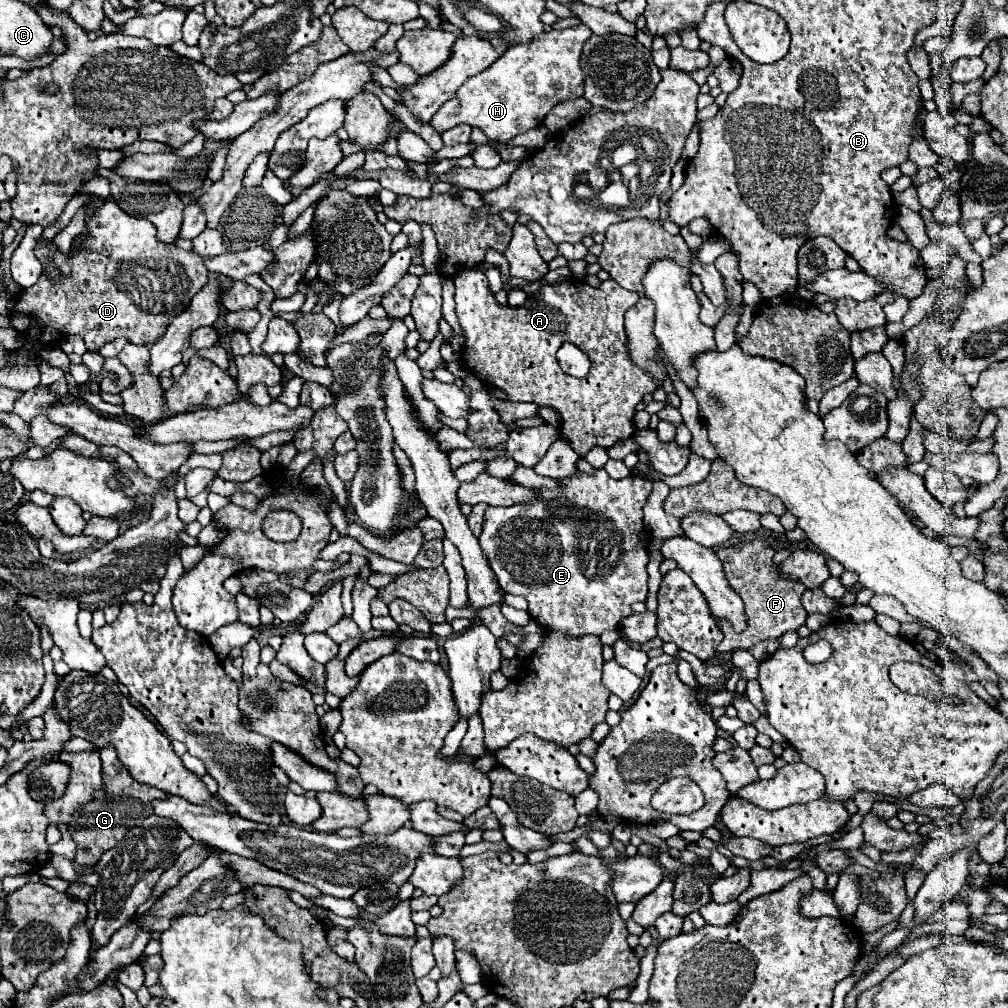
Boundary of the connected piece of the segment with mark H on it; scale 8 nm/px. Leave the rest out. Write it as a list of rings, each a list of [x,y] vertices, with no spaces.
[[[580,22],[574,28],[544,32],[536,36],[532,44],[510,46],[488,70],[468,78],[456,96],[438,108],[430,126],[438,134],[458,124],[478,126],[490,140],[498,140],[502,144],[512,136],[542,126],[546,114],[556,102],[582,96],[584,74],[578,62],[582,46],[590,36],[590,28]]]

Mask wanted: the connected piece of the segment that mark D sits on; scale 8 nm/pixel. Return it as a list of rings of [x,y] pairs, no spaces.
[[[108,200],[100,210],[96,210],[96,214],[92,214],[88,222],[88,234],[90,238],[84,242],[84,250],[80,254],[72,254],[70,258],[64,258],[52,242],[44,244],[42,240],[38,240],[36,244],[38,260],[52,256],[62,272],[62,280],[54,284],[46,276],[42,276],[34,286],[22,290],[10,314],[10,324],[18,332],[34,336],[44,344],[58,342],[60,336],[78,334],[84,338],[84,342],[88,342],[88,350],[100,350],[106,342],[112,342],[114,338],[120,336],[128,338],[132,344],[152,344],[156,342],[156,338],[164,334],[170,320],[176,314],[182,314],[188,308],[192,296],[200,292],[202,286],[206,284],[208,270],[200,256],[180,250],[174,244],[158,242],[156,226],[152,226],[152,222],[138,220],[126,214],[116,206],[114,200]]]

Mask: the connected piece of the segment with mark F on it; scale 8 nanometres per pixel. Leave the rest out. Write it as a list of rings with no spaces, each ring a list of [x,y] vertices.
[[[756,538],[752,542],[744,542],[738,546],[718,548],[716,554],[724,566],[724,574],[728,578],[732,590],[736,590],[736,594],[742,598],[744,612],[748,618],[746,630],[734,632],[732,626],[728,626],[728,622],[724,622],[724,618],[714,616],[714,620],[718,622],[718,628],[724,632],[724,640],[718,646],[718,652],[750,650],[758,642],[774,640],[774,638],[782,636],[784,632],[798,630],[806,622],[808,612],[802,606],[802,594],[806,592],[806,586],[796,582],[796,578],[784,578],[782,574],[778,574],[780,564],[774,564],[774,560],[772,560],[774,548],[766,540]]]

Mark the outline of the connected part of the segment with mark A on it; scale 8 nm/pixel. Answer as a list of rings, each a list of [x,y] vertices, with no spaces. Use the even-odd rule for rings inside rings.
[[[480,268],[454,274],[454,284],[456,316],[466,338],[460,360],[486,386],[500,388],[512,402],[536,402],[538,406],[550,406],[558,410],[562,416],[560,434],[580,456],[584,456],[592,446],[602,446],[608,450],[614,442],[626,440],[636,432],[636,404],[642,400],[644,394],[656,390],[656,380],[646,370],[640,370],[640,366],[636,366],[628,354],[624,314],[640,300],[636,292],[624,290],[612,280],[602,282],[598,288],[592,288],[582,280],[566,280],[560,284],[542,286],[536,294],[528,296],[522,306],[512,308],[508,304],[502,306],[496,302],[494,294],[488,288],[488,280]],[[562,342],[572,342],[590,356],[592,368],[586,378],[572,378],[560,370],[556,352]]]

